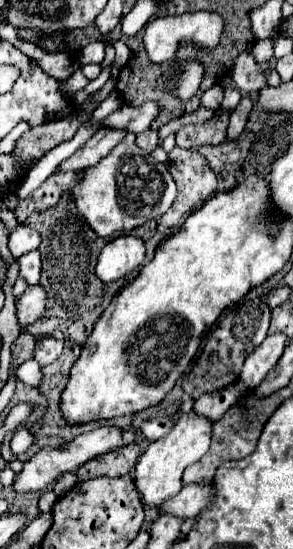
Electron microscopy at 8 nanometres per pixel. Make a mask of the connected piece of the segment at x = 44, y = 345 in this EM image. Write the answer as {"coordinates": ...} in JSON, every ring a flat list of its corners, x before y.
{"coordinates":[[43,338,43,342,37,342,35,346,35,360,41,366,47,366,51,362,55,362,63,352,63,342,53,340,53,338]]}

